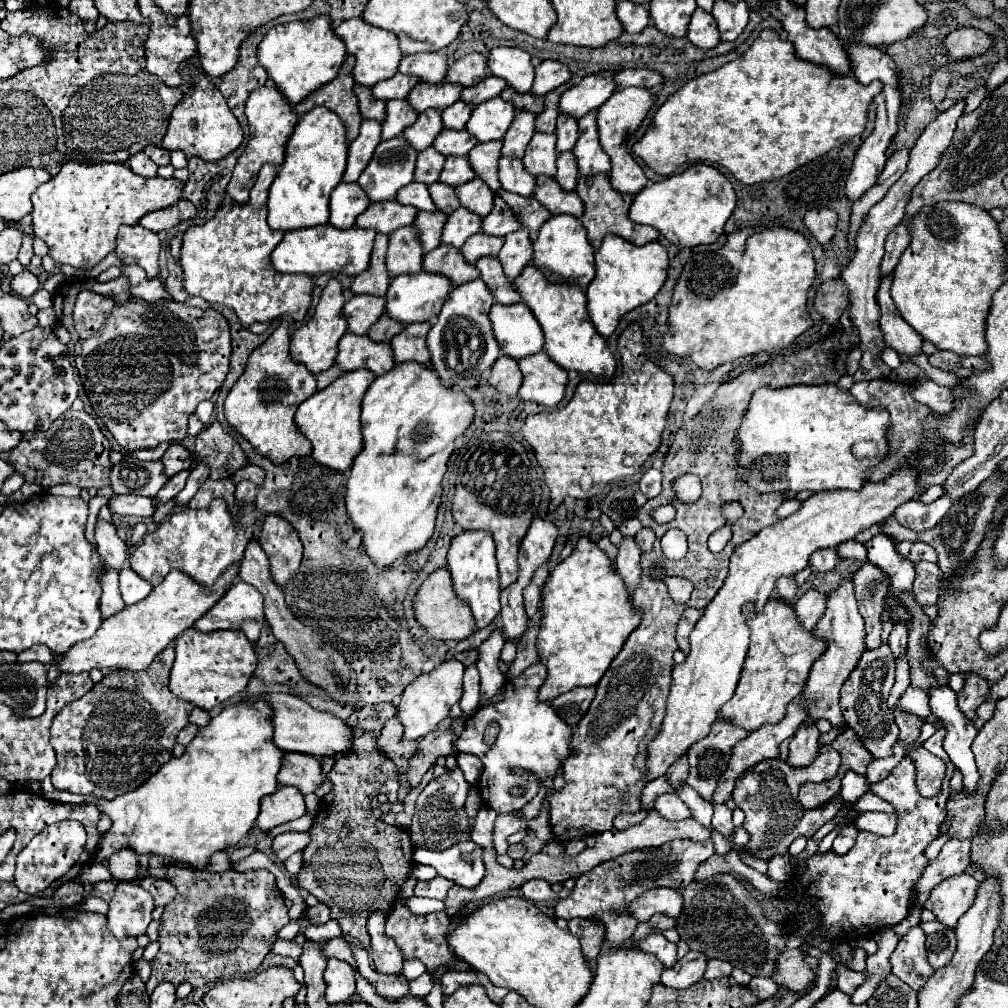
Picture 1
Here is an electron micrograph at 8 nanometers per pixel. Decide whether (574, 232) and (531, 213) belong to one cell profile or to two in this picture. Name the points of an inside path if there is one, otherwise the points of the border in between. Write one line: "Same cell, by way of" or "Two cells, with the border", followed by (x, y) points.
Two cells, with the border (532, 243), (535, 240), (537, 240), (537, 236), (539, 230), (541, 229), (541, 226), (552, 215)

